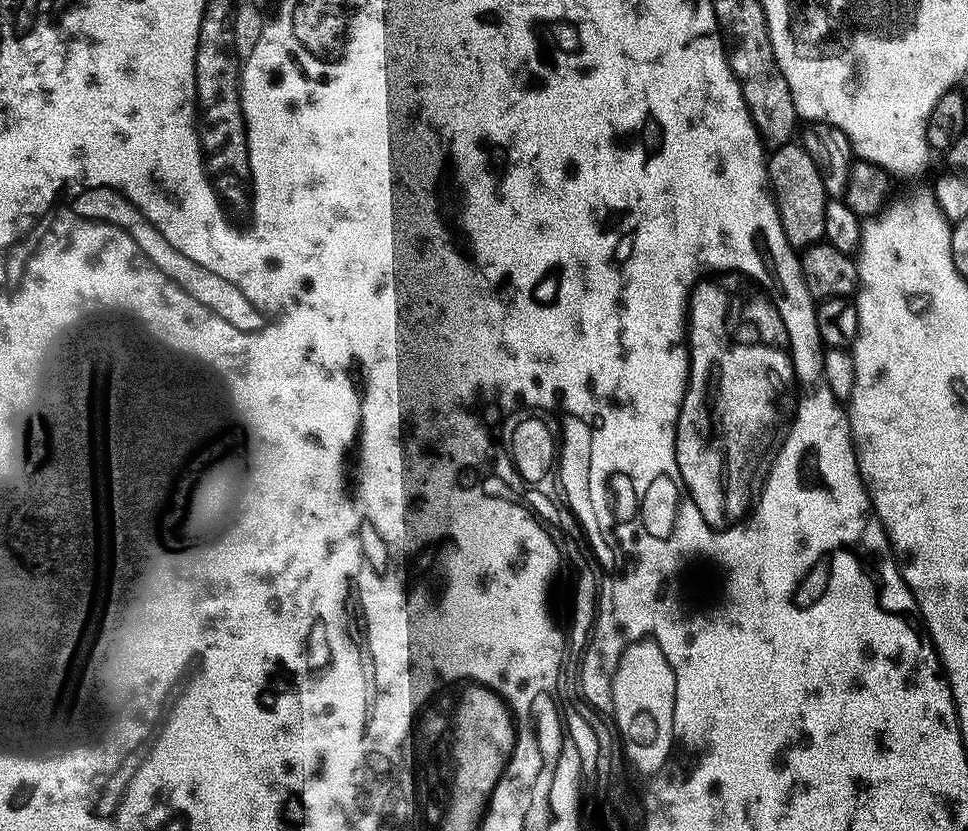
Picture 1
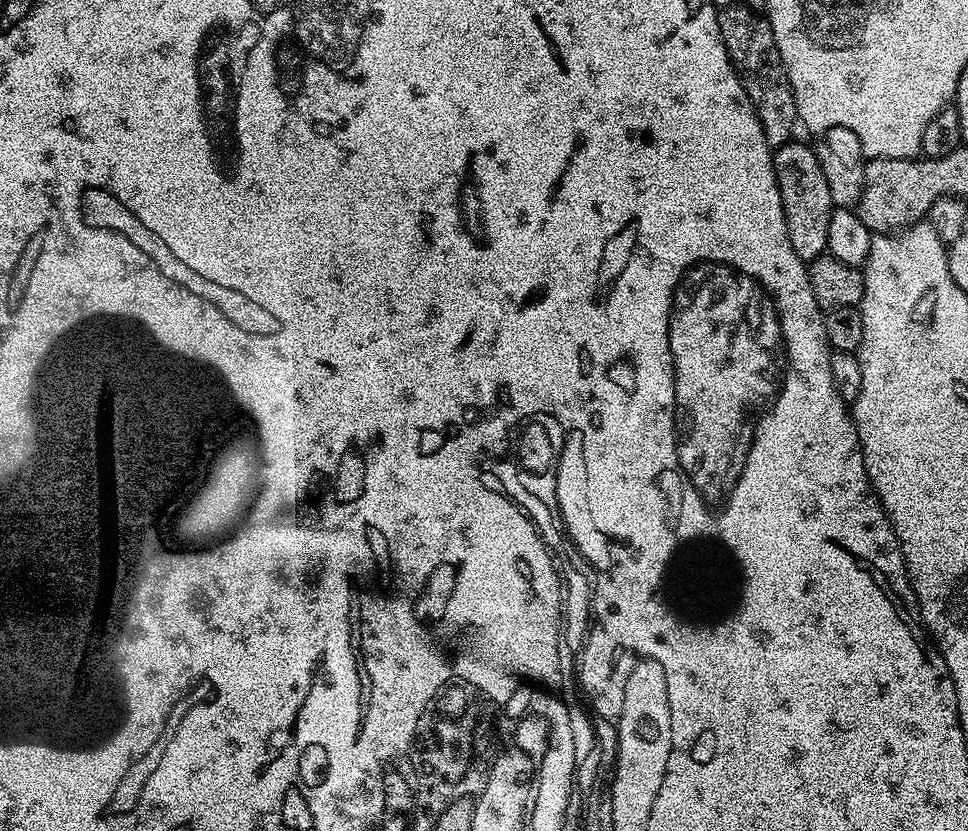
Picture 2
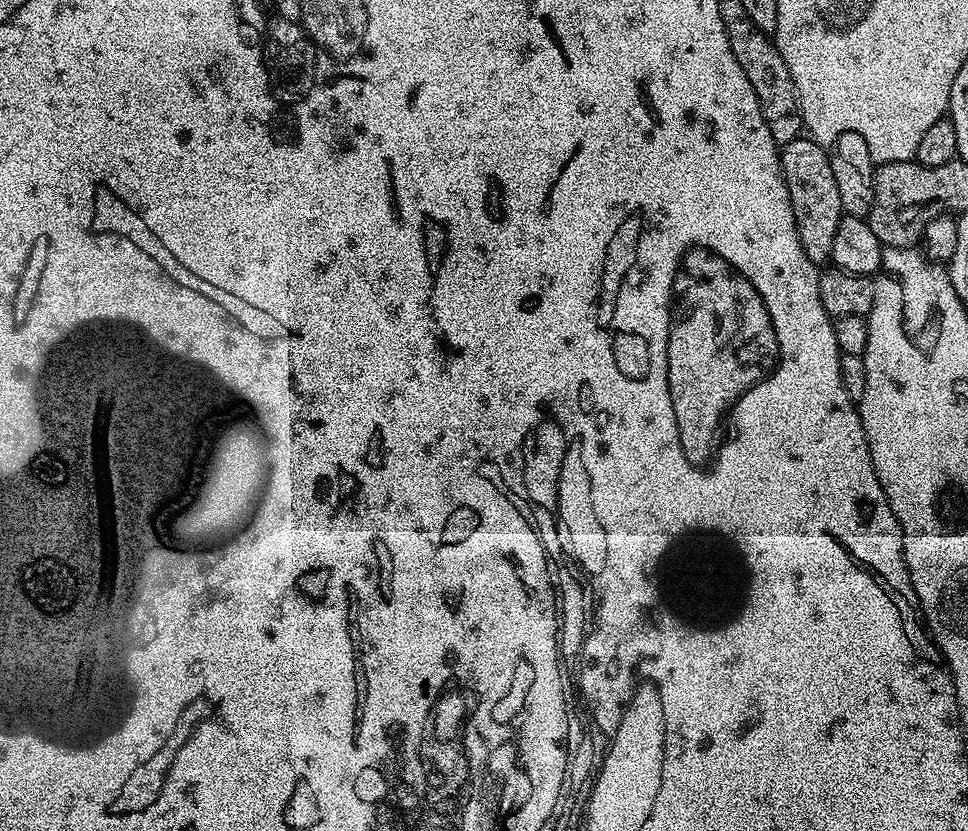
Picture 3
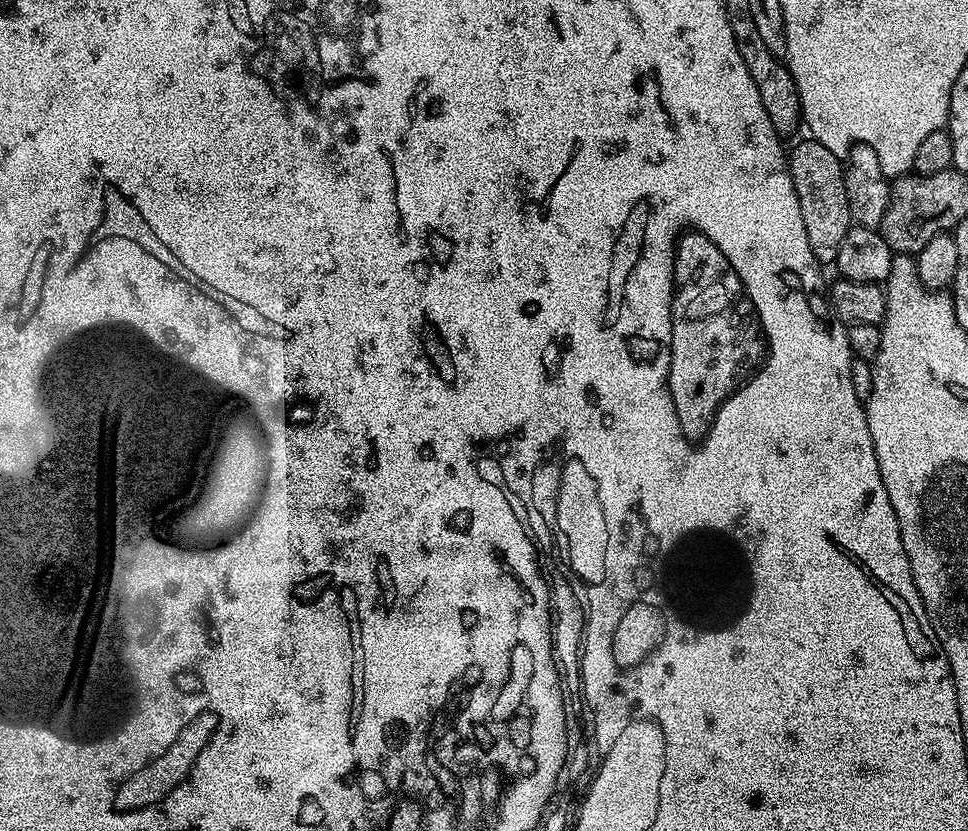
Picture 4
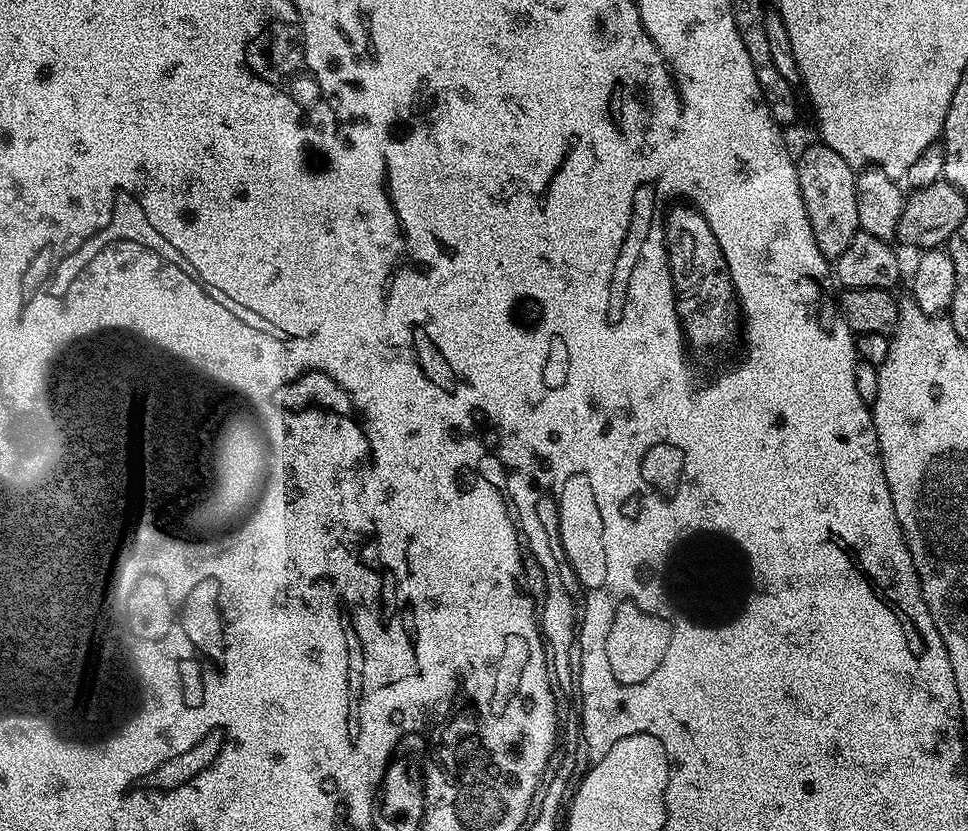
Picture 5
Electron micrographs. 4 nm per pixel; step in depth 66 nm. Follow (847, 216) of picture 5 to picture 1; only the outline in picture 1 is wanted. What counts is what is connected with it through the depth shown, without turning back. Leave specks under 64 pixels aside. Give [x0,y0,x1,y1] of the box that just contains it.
[767,142,829,250]

